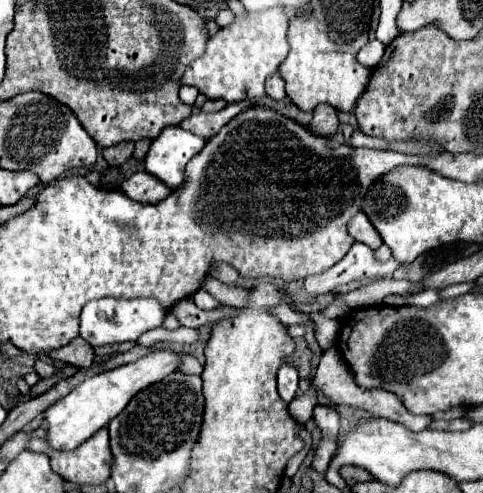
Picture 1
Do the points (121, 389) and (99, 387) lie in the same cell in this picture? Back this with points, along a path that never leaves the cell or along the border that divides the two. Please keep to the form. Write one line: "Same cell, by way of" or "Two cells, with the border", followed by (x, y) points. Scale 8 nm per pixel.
Same cell, by way of (111, 394)

